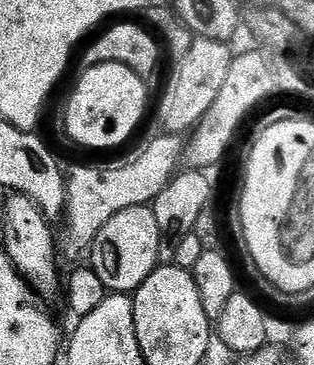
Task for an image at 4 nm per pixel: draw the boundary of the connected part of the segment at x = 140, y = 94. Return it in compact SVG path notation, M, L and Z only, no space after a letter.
M121 63L84 68L67 101L67 133L87 149L115 149L135 133L147 113L148 82Z

